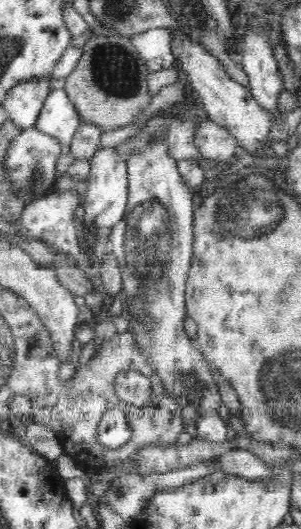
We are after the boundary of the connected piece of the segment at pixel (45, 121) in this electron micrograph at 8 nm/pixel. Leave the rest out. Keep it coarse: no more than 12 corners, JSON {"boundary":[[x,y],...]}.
{"boundary":[[65,89],[50,91],[36,129],[70,147],[83,123]]}

